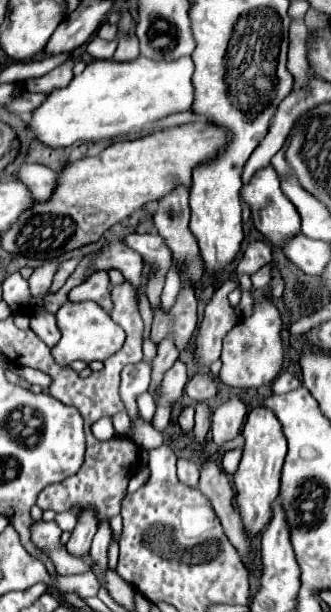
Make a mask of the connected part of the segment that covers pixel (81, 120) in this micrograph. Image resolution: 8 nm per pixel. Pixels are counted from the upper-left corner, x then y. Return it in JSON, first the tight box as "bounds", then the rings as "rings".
{"bounds":[29,57,193,147],"rings":[[[137,57],[135,61],[91,61],[85,71],[63,89],[51,91],[43,105],[35,109],[29,127],[33,135],[49,147],[69,147],[81,141],[125,137],[157,123],[173,113],[189,111],[193,103],[193,59],[155,61]]]}

